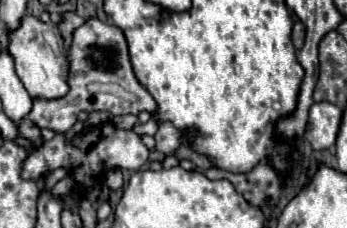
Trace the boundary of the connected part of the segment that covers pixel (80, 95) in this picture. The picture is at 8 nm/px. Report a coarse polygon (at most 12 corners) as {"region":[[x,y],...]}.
{"region":[[120,27],[74,29],[68,93],[34,99],[38,129],[66,133],[80,111],[156,111]]}

